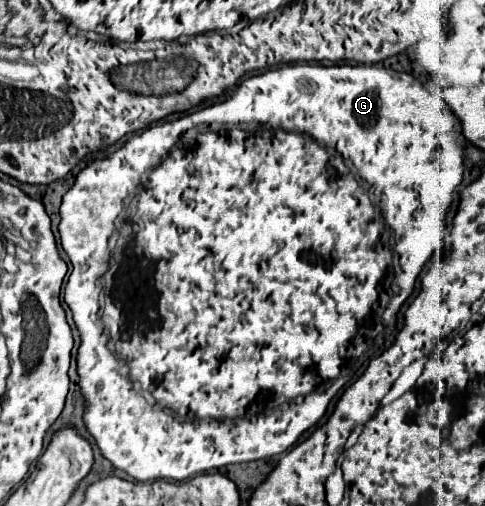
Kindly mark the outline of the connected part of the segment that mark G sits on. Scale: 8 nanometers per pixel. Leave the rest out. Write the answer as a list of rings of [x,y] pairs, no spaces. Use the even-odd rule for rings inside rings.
[[[297,63],[288,64],[288,66],[280,66],[280,68],[274,68],[274,70],[266,70],[264,74],[256,74],[256,76],[244,78],[244,80],[238,84],[236,92],[230,94],[226,100],[216,102],[216,104],[212,104],[212,106],[208,106],[208,108],[204,108],[204,110],[198,110],[198,112],[194,112],[194,114],[186,114],[186,116],[182,116],[182,118],[178,118],[178,120],[150,126],[150,128],[146,128],[144,132],[134,134],[132,138],[128,138],[128,140],[122,144],[122,148],[118,148],[116,152],[112,152],[110,156],[90,160],[90,162],[86,164],[86,168],[82,168],[82,170],[78,172],[74,186],[64,194],[64,200],[62,200],[62,206],[60,206],[60,218],[62,218],[62,220],[60,220],[58,230],[60,230],[62,248],[64,248],[64,252],[68,254],[70,262],[72,262],[72,266],[74,266],[74,270],[72,270],[72,274],[70,274],[70,278],[68,278],[68,286],[66,286],[64,300],[66,300],[66,304],[70,306],[70,310],[74,312],[74,322],[76,322],[76,328],[78,328],[80,338],[82,338],[82,344],[80,344],[78,354],[76,354],[78,376],[80,376],[80,382],[78,382],[78,384],[80,384],[80,392],[82,392],[82,398],[84,398],[84,416],[82,416],[82,418],[84,418],[86,430],[88,430],[88,432],[92,434],[92,438],[96,440],[96,446],[100,448],[102,456],[104,456],[106,460],[110,460],[110,462],[114,464],[114,468],[124,470],[128,476],[136,478],[138,482],[162,480],[162,478],[164,478],[164,480],[182,482],[182,480],[188,480],[188,478],[192,478],[192,476],[196,476],[196,474],[204,474],[204,472],[208,472],[208,470],[212,470],[212,468],[222,468],[222,466],[228,466],[228,464],[252,462],[252,460],[262,460],[262,458],[270,458],[270,456],[282,454],[282,452],[288,450],[308,428],[312,428],[314,424],[318,424],[320,418],[326,414],[330,400],[332,400],[339,390],[343,388],[343,386],[340,387],[340,374],[342,374],[342,370],[344,370],[346,366],[352,366],[356,360],[358,361],[357,363],[363,364],[367,359],[371,358],[367,356],[367,353],[363,356],[362,354],[368,352],[368,350],[372,348],[372,344],[374,344],[374,338],[380,336],[380,334],[384,332],[382,314],[384,314],[384,322],[386,322],[386,334],[392,334],[392,330],[396,328],[396,314],[398,314],[400,306],[406,302],[406,298],[414,292],[416,278],[420,276],[424,264],[428,262],[431,255],[434,256],[434,252],[443,252],[445,250],[446,240],[444,240],[444,236],[446,234],[446,224],[444,224],[444,218],[446,218],[446,212],[448,212],[448,208],[450,208],[454,196],[460,194],[462,182],[464,182],[462,146],[460,146],[460,144],[464,144],[462,126],[460,126],[458,118],[450,112],[450,106],[442,100],[440,92],[434,88],[434,84],[432,84],[431,81],[425,81],[423,84],[411,74],[394,72],[394,70],[386,70],[386,68],[378,68],[376,65],[344,63],[340,64],[340,66],[337,66],[337,64],[324,66],[320,63]],[[198,124],[234,124],[234,128],[214,128],[214,130],[208,128],[208,130],[202,130],[202,132],[196,132],[196,130],[194,130],[194,132],[190,132],[192,136],[188,136],[188,134],[186,134],[186,136],[180,136],[178,142],[174,144],[174,136],[178,136],[178,132],[182,132],[182,128],[190,128],[190,130],[192,130],[192,128],[198,126]],[[319,140],[320,142],[321,140],[331,140],[330,143],[335,150],[328,150],[326,146],[320,146],[320,144],[318,144]],[[346,162],[352,162],[354,168],[356,168],[356,172],[350,170]],[[122,206],[124,206],[124,210],[126,210],[126,214],[128,214],[128,216],[126,216],[126,218],[128,218],[126,222],[130,224],[130,230],[126,232],[126,236],[120,234],[120,238],[118,238],[118,248],[116,248],[118,254],[116,254],[116,252],[110,254],[110,250],[108,250],[108,238],[110,238],[110,234],[114,232],[114,220],[116,220],[116,216],[122,212]],[[394,248],[398,248],[400,254],[398,254],[396,260],[392,262],[392,258],[394,258]],[[111,303],[113,303],[116,308],[120,308],[120,316],[129,319],[124,320],[118,335],[117,333],[115,335],[115,340],[114,333],[111,334],[105,328],[101,318],[104,307],[109,309],[113,308]],[[133,333],[136,333],[136,336],[140,338],[140,340],[138,339],[136,342],[123,342],[123,336],[131,336]],[[112,342],[114,342],[114,348],[115,346],[122,346],[121,348],[124,348],[124,345],[127,346],[128,353],[125,353],[125,357],[120,357],[124,356],[124,353],[119,354],[116,350],[112,350]],[[136,378],[140,378],[142,386],[146,386],[146,388],[138,388]]]

